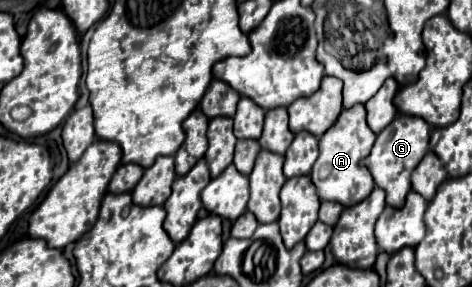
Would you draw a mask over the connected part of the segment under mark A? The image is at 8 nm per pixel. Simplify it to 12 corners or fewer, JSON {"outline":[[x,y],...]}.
{"outline":[[364,104],[320,138],[312,182],[342,206],[374,190],[364,158],[376,134]]}

